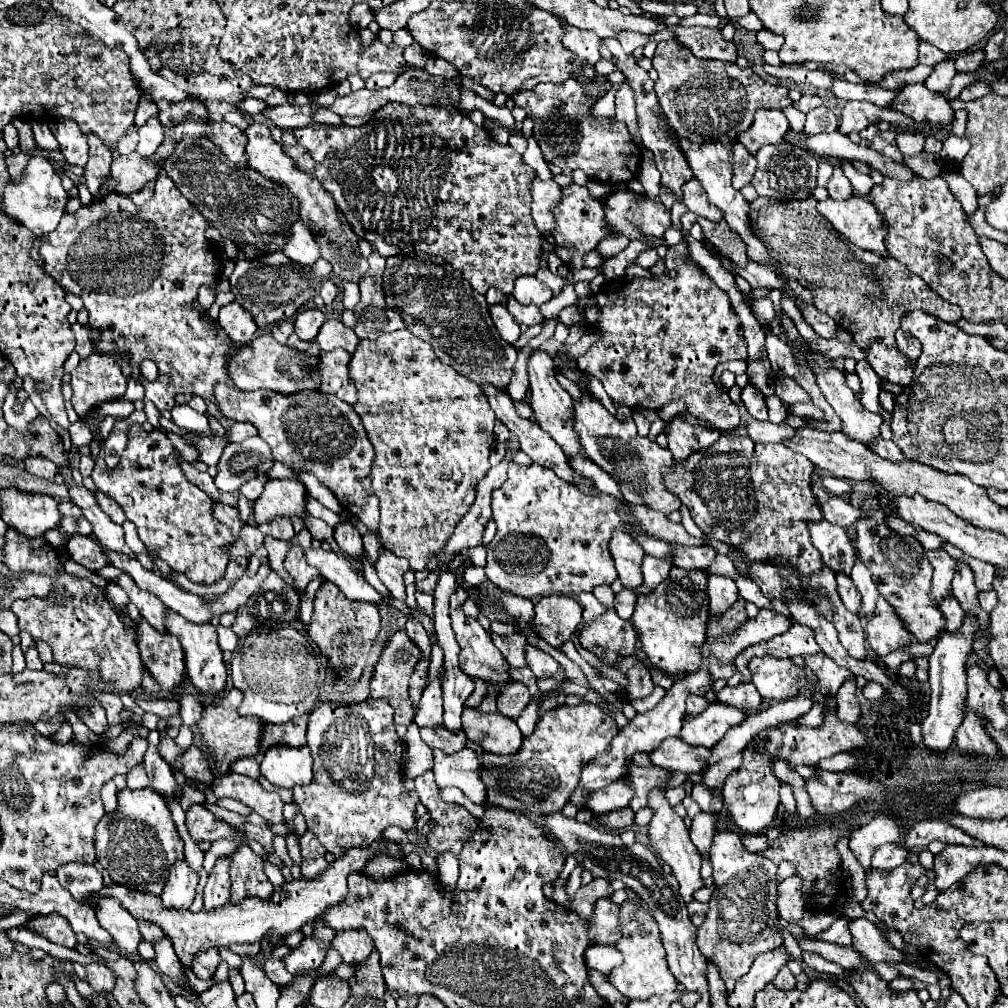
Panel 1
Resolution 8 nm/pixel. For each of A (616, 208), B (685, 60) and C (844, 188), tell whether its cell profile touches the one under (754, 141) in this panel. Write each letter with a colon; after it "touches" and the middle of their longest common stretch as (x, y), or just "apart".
A: apart
B: touches (753, 117)
C: apart

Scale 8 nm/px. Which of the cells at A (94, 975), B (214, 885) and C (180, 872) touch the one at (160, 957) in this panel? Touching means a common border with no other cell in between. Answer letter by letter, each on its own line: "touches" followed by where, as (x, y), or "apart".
A: apart
B: apart
C: apart

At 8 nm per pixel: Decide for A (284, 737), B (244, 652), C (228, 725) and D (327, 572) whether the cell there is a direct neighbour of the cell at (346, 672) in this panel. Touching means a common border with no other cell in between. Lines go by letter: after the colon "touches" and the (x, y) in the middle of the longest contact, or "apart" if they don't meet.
A: apart
B: touches (323, 655)
C: apart
D: touches (347, 596)

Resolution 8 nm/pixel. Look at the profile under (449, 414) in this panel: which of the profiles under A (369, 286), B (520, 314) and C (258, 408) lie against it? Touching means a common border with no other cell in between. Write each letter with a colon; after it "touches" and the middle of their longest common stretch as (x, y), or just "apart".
A: touches (382, 334)
B: apart
C: touches (371, 465)

